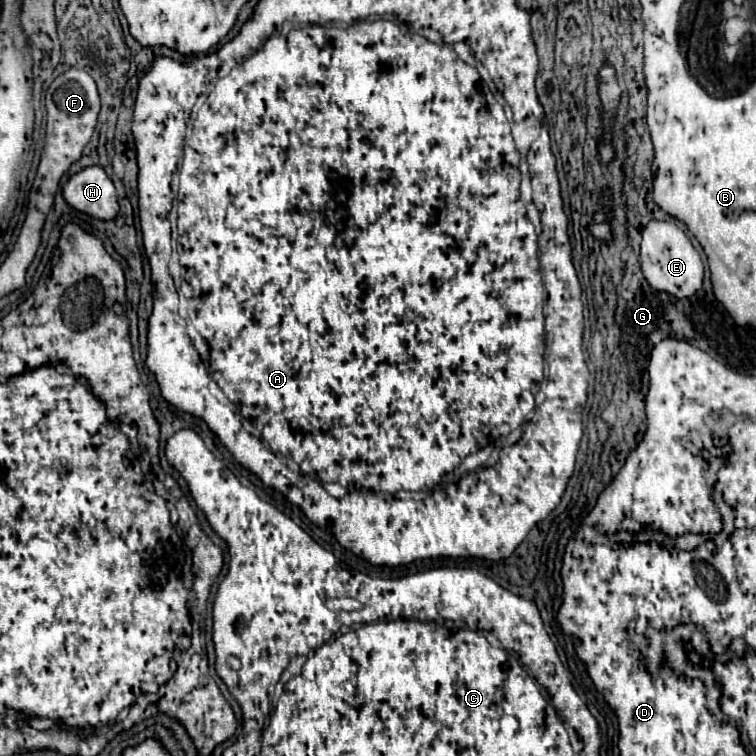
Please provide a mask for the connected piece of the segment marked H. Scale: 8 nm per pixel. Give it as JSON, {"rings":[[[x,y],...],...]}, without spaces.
{"rings":[[[85,167],[81,173],[73,175],[63,187],[63,197],[71,207],[95,219],[109,221],[119,213],[113,181],[103,167]]]}

